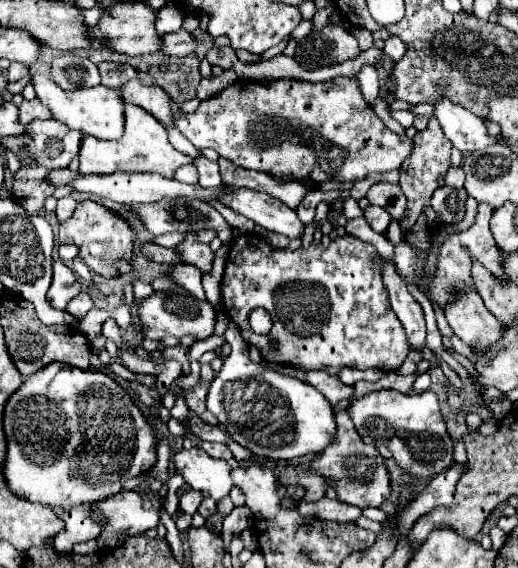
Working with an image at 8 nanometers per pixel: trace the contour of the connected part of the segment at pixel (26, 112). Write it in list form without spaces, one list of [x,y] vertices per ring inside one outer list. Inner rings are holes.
[[[32,99],[32,101],[22,101],[20,105],[20,123],[22,125],[28,125],[36,119],[50,119],[52,113],[46,105],[42,105],[38,99]]]

